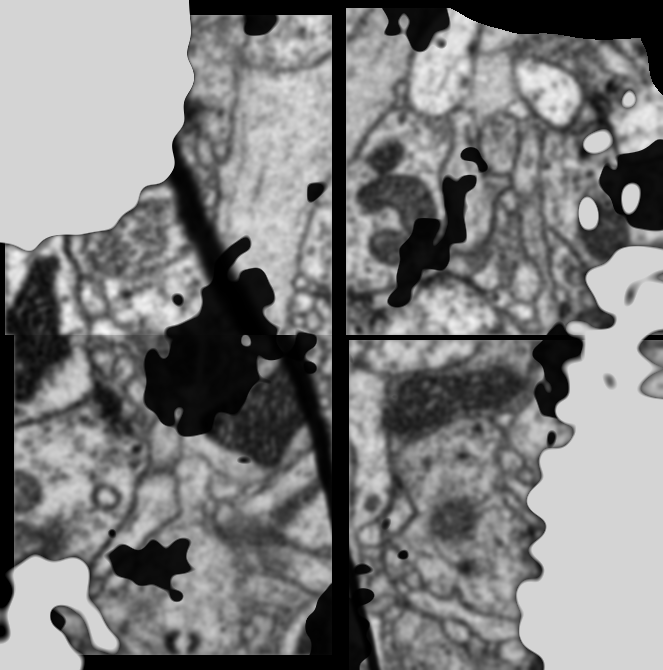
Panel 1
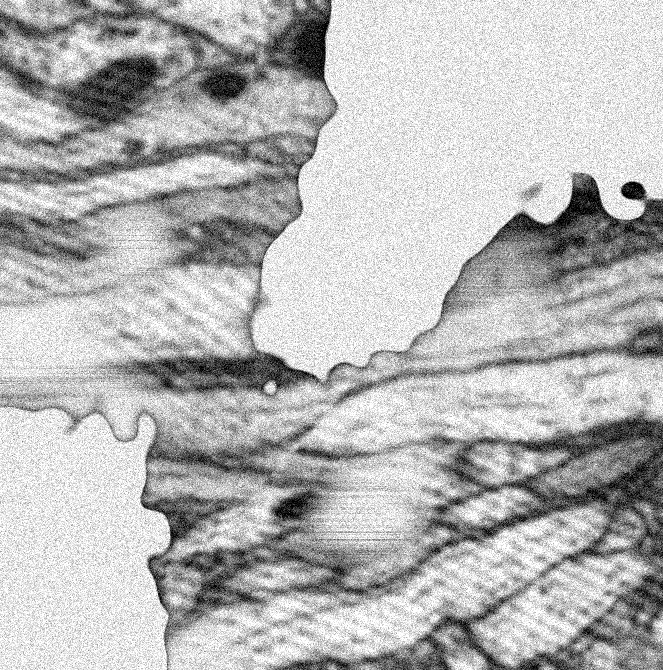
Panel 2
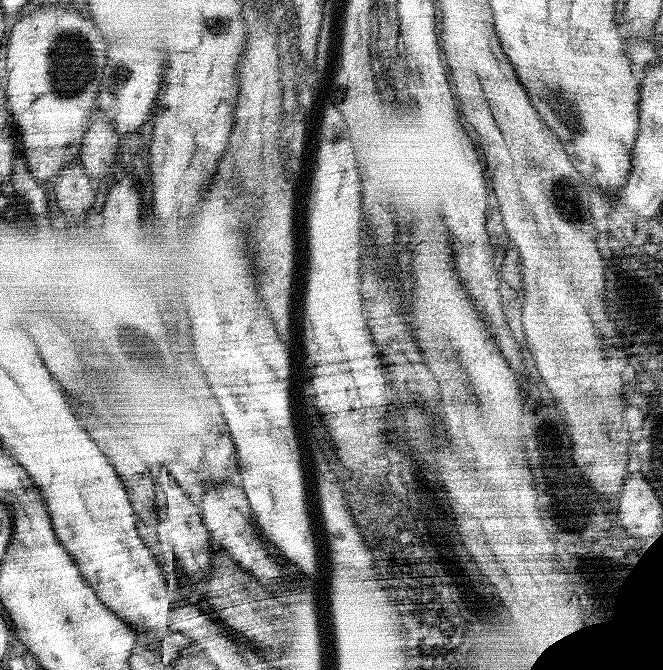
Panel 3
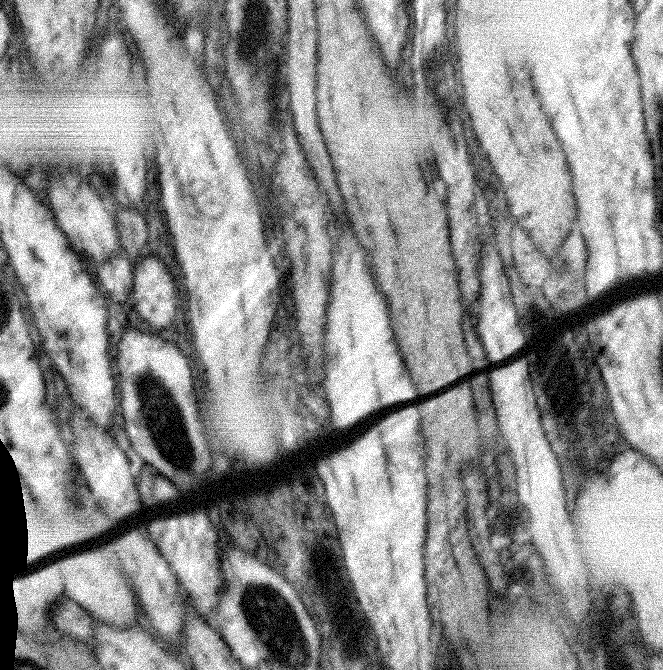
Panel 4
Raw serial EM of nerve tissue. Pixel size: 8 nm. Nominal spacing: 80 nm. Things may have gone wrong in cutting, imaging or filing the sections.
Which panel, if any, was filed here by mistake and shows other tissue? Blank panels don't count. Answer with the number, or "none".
1

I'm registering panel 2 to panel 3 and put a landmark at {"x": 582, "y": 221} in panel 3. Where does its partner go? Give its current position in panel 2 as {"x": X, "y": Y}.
{"x": 242, "y": 74}

